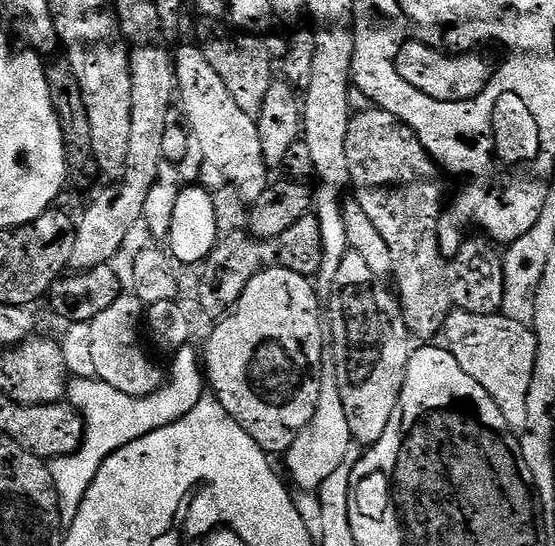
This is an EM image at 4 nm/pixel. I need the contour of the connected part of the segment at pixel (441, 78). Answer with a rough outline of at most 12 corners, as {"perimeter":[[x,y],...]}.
{"perimeter":[[410,40],[397,71],[431,100],[462,102],[493,76],[481,52]]}

